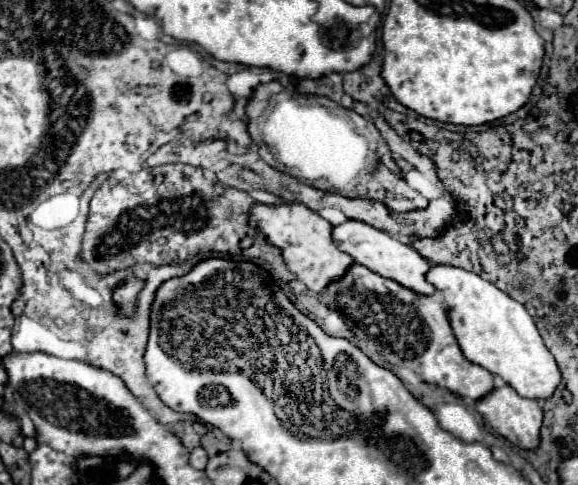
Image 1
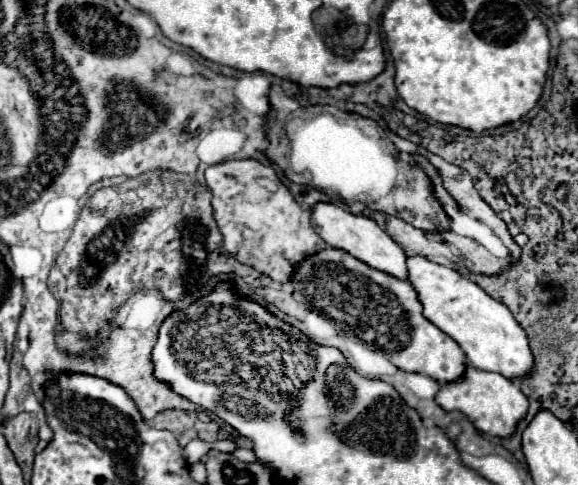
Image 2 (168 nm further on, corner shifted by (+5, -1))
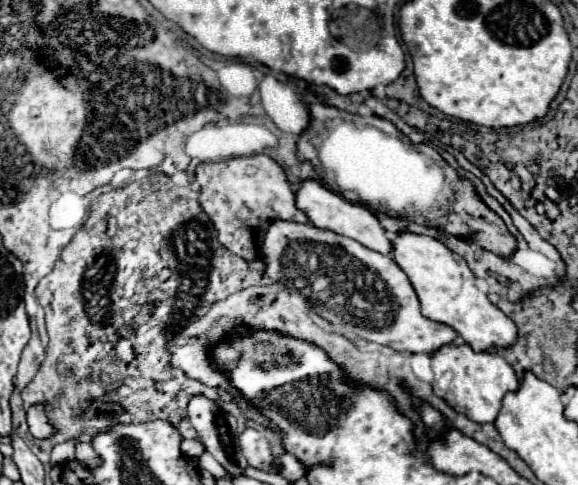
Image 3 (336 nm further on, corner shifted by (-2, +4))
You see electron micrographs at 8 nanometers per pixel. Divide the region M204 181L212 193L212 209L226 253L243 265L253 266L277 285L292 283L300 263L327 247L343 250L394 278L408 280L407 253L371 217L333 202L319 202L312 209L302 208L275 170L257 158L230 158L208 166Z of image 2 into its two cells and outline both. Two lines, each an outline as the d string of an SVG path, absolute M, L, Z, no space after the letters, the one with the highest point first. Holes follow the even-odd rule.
M230 158L208 166L204 181L212 193L212 209L226 253L243 265L253 266L277 285L292 283L300 263L328 247L311 225L310 209L302 208L275 170L257 158Z
M319 202L310 211L311 225L328 247L343 250L357 260L365 262L367 266L390 274L394 278L408 280L407 253L371 217L346 210L346 208L339 207L333 202Z

